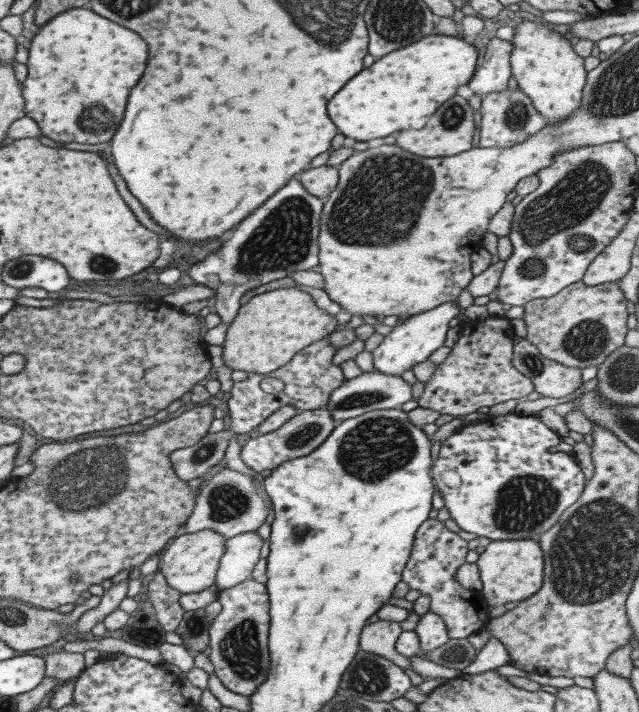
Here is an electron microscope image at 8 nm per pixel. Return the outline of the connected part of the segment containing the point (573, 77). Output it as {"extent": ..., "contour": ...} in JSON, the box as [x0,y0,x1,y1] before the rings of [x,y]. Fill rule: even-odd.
{"extent":[509,19,586,125],"contour":[[[526,19],[517,23],[514,28],[515,32],[510,40],[513,45],[509,56],[510,76],[532,102],[533,108],[544,116],[545,125],[556,125],[580,105],[580,92],[586,77],[584,59],[573,52],[572,46],[563,35],[546,25]]]}

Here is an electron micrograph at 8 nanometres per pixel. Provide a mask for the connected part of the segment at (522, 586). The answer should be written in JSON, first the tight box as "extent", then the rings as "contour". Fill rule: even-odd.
{"extent":[476,540,542,606],"contour":[[[495,540],[487,544],[476,560],[481,588],[479,593],[486,604],[501,606],[507,602],[519,602],[535,594],[542,585],[542,551],[537,541]]]}

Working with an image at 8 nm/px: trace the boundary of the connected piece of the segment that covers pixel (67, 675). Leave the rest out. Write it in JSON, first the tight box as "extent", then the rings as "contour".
{"extent":[44,649,86,683],"contour":[[[61,649],[44,658],[44,676],[53,678],[58,683],[79,676],[84,668],[86,666],[81,653],[67,653]]]}

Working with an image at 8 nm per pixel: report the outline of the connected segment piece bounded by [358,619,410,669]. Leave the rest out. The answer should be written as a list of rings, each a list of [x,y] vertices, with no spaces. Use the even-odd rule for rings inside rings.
[[[382,620],[366,624],[360,632],[358,645],[363,652],[376,654],[390,660],[399,669],[410,669],[409,659],[395,652],[394,644],[401,632],[399,623]]]

